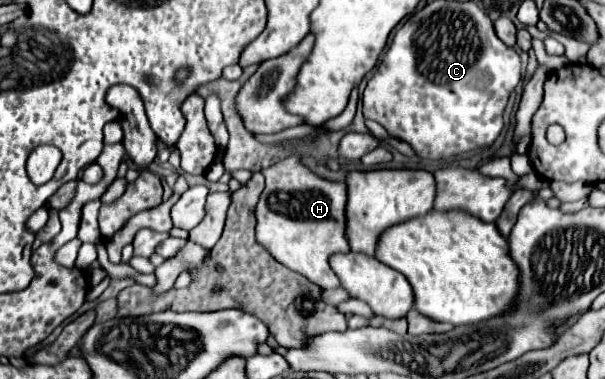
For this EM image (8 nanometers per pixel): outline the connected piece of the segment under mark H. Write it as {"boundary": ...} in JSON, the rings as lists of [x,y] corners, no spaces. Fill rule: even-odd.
{"boundary":[[[291,155],[269,169],[263,171],[265,175],[265,189],[259,197],[259,205],[255,207],[255,239],[263,245],[279,263],[285,267],[305,275],[309,281],[323,289],[339,287],[339,279],[335,277],[333,269],[329,267],[329,257],[333,253],[349,253],[349,245],[345,239],[345,203],[347,203],[347,187],[345,183],[335,183],[319,177],[307,165],[301,163],[301,157]]]}

